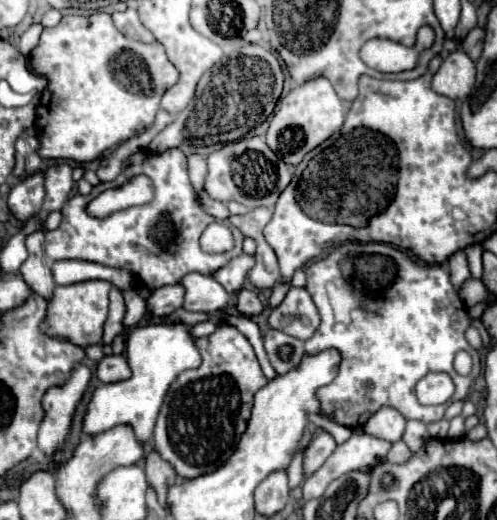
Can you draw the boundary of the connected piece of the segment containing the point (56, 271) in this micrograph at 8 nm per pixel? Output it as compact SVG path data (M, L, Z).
M57 261L53 265L53 277L57 285L73 285L79 281L89 281L89 279L107 279L111 283L131 283L131 279L135 279L129 271L125 269L113 269L113 267L105 267L99 263L89 263L89 261Z

